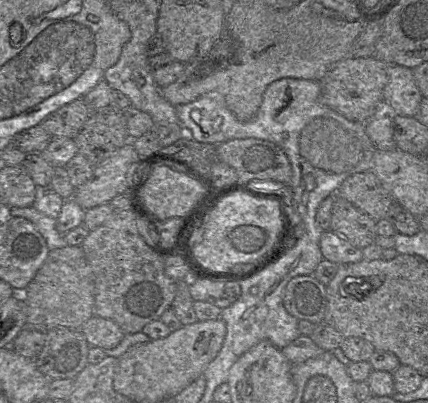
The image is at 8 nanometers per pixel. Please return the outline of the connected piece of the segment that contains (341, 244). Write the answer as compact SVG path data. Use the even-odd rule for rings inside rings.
M332 231L322 233L320 250L325 260L337 265L351 264L363 260L362 249L353 246L342 236Z

